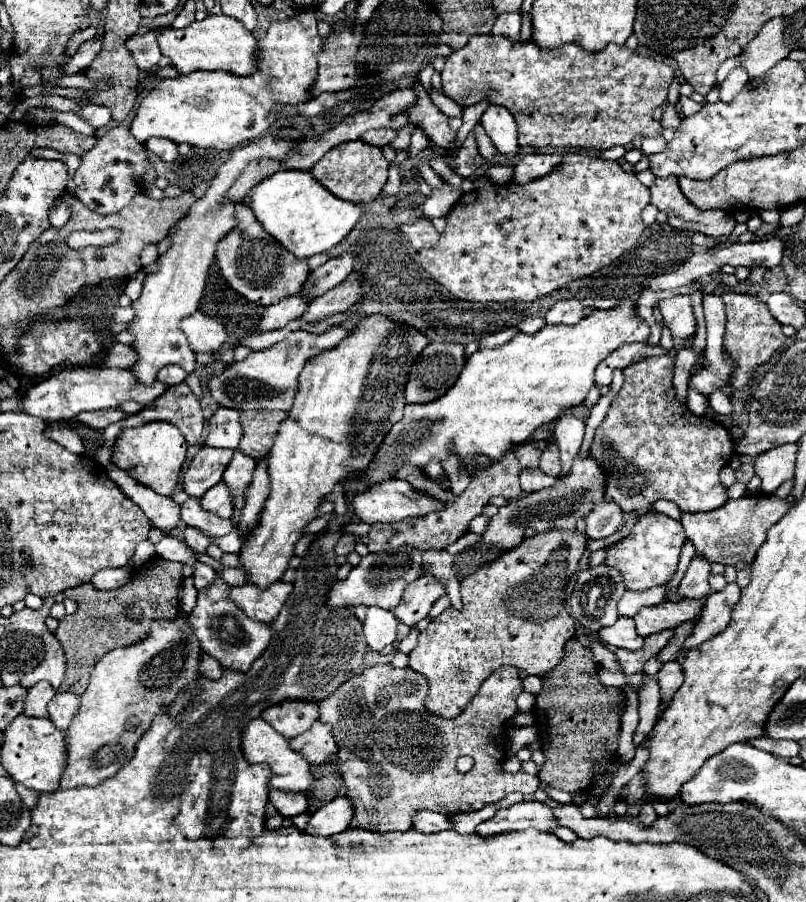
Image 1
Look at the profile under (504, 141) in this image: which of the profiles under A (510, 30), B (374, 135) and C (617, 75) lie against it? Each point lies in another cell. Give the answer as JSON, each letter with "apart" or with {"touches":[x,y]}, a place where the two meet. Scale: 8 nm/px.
{"A":"apart","B":"apart","C":{"touches":[513,119]}}

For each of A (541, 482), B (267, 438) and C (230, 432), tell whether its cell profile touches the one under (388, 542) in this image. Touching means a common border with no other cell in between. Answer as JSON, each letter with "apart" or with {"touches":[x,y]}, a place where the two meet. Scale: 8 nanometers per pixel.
{"A":{"touches":[519,480]},"B":"apart","C":"apart"}

